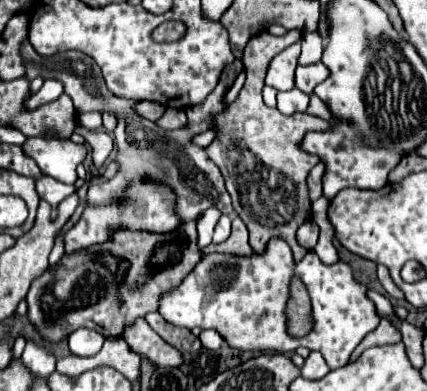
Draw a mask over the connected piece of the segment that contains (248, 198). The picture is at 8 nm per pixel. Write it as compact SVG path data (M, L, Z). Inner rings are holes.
M291 29L281 37L275 37L263 31L247 43L243 51L243 67L247 73L247 81L241 89L241 95L231 105L227 105L225 111L215 115L213 129L219 133L215 141L209 147L205 147L205 153L209 155L209 159L221 169L225 177L227 191L233 199L233 209L249 229L249 245L253 247L253 251L261 253L267 247L267 241L271 237L283 237L293 249L295 263L299 263L307 253L307 249L297 243L297 229L307 219L311 219L307 175L315 167L315 163L319 163L319 157L299 149L299 143L305 137L305 133L329 131L331 125L309 113L293 113L287 117L279 113L277 109L269 109L261 99L261 89L265 85L263 81L265 81L271 59L283 49L287 49L289 45L297 43L301 35L303 33L299 29ZM233 143L255 153L259 161L255 165L233 163L227 157Z

